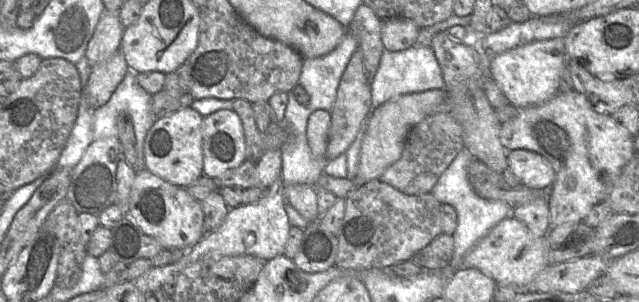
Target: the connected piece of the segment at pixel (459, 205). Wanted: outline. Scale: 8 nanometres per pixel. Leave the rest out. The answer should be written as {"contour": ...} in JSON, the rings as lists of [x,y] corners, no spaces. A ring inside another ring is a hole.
{"contour":[[[464,147],[440,176],[431,190],[431,193],[438,201],[452,205],[457,212],[458,225],[452,235],[454,239],[454,256],[451,262],[451,271],[453,272],[462,268],[461,262],[464,256],[476,243],[512,212],[512,207],[506,202],[483,199],[473,191],[467,179],[468,167],[473,159],[476,158]]]}

